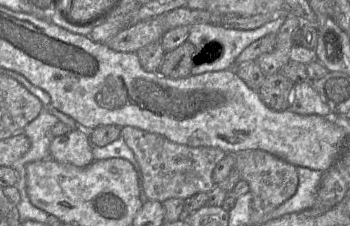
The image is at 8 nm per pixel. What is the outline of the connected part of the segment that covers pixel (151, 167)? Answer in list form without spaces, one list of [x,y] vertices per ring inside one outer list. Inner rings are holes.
[[[135,127],[121,128],[120,138],[132,150],[142,173],[143,189],[149,200],[164,202],[170,198],[186,199],[197,193],[208,193],[215,186],[212,174],[226,152],[215,147],[190,147]]]

